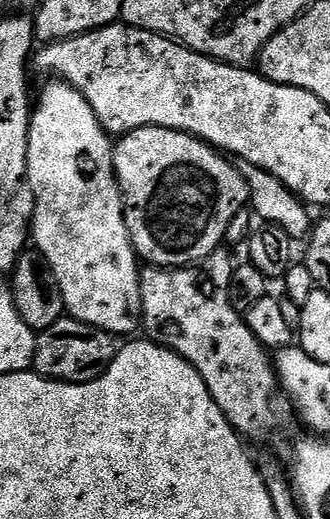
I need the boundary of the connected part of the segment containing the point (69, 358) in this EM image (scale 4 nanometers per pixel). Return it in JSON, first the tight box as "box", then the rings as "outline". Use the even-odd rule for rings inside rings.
{"box":[32,317,119,383],"outline":[[[63,317],[55,321],[46,331],[36,336],[32,370],[46,379],[55,379],[59,383],[90,383],[98,379],[108,367],[119,350],[118,340],[109,331],[95,325],[87,325],[72,317]]]}

